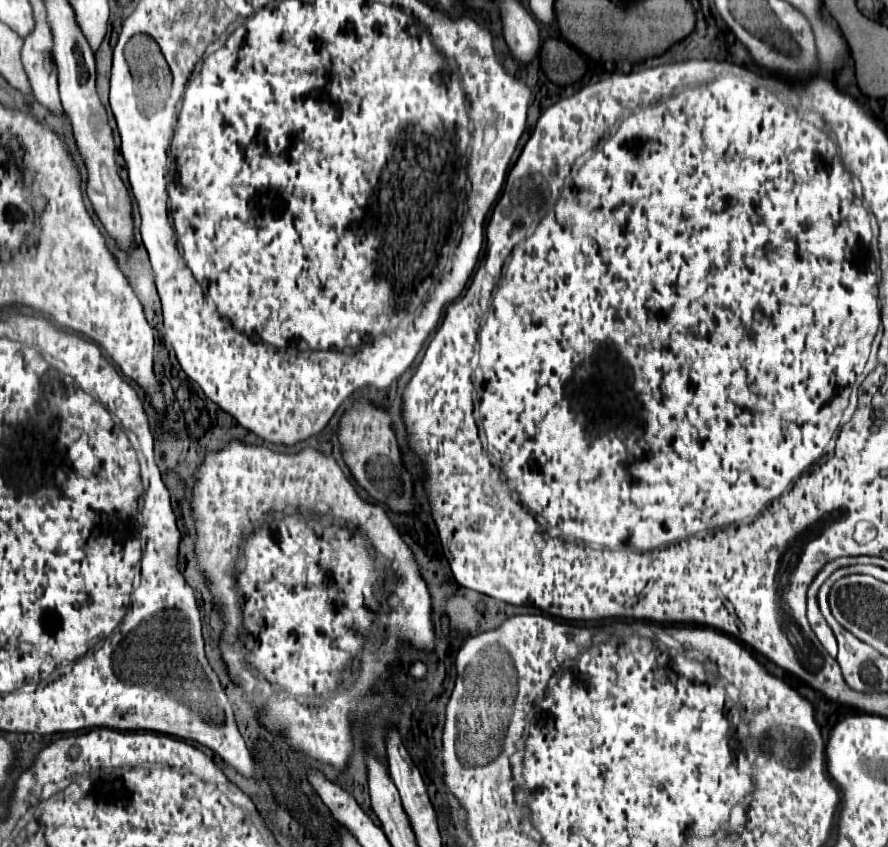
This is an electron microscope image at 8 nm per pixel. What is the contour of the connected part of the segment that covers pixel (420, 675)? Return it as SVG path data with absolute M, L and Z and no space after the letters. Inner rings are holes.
M414 660L414 662L410 662L408 674L410 674L414 680L424 680L426 674L428 674L428 666L426 666L424 662L420 662L420 660Z

